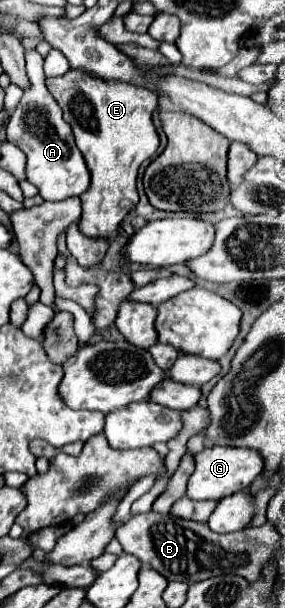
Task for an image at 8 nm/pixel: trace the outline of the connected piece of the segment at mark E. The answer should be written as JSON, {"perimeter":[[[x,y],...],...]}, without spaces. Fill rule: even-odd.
{"perimeter":[[[71,68],[63,76],[47,78],[47,88],[53,92],[55,100],[63,108],[65,120],[71,124],[77,146],[83,152],[87,168],[91,172],[91,184],[89,184],[87,192],[83,192],[79,196],[81,202],[83,202],[83,214],[81,214],[81,220],[79,220],[81,232],[87,234],[87,236],[115,238],[121,220],[139,202],[137,170],[159,148],[159,134],[153,126],[153,112],[159,106],[161,94],[157,94],[155,90],[149,90],[145,86],[135,86],[135,84],[129,84],[129,82],[119,82],[119,80],[107,82],[107,80],[101,80],[93,74],[89,74],[89,72],[75,70],[75,68]]]}

